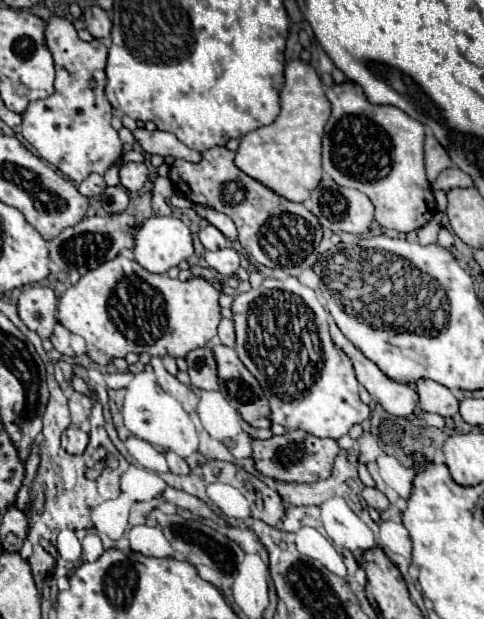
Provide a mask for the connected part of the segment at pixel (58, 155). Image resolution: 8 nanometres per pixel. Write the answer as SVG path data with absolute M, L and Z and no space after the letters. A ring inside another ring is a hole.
M59 16L49 18L45 38L55 60L55 90L49 98L29 104L23 114L21 134L43 160L79 184L91 172L105 174L123 154L123 142L111 126L113 108L105 100L107 48L99 40L83 42L73 24Z

